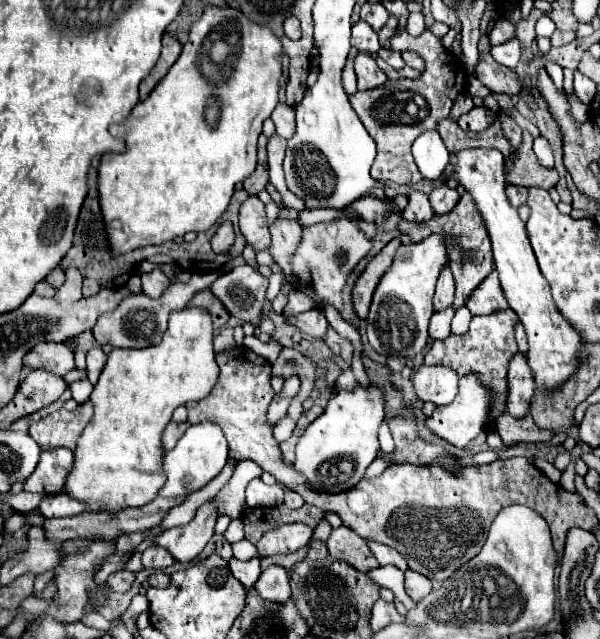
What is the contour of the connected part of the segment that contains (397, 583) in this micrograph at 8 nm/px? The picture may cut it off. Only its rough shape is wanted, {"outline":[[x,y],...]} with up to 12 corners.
{"outline":[[397,566],[367,572],[373,582],[393,590],[408,611],[417,605],[403,590],[403,572]]}

